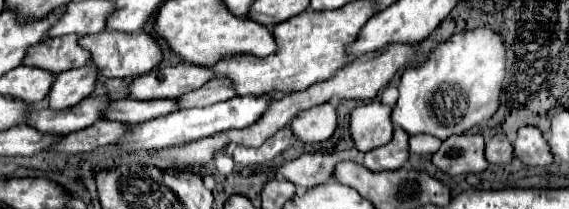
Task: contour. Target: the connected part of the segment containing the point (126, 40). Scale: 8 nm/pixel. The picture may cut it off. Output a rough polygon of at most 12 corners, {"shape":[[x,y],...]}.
{"shape":[[145,31],[81,37],[101,77],[139,77],[163,61]]}

